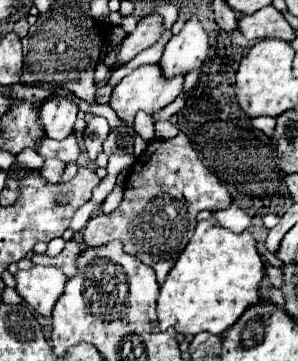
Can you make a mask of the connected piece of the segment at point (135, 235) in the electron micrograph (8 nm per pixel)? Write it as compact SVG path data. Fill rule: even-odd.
M181 132L171 140L153 140L135 160L125 180L125 192L119 208L111 214L93 216L83 230L87 248L99 248L119 240L127 254L153 268L159 286L165 282L177 256L185 250L193 236L197 214L201 210L217 212L231 204L231 196L217 176L203 166L191 140Z

